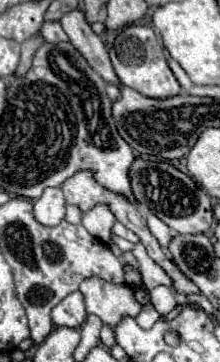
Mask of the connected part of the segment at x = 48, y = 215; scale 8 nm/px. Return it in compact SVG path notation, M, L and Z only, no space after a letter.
M48 187L40 199L34 201L34 217L46 227L54 227L64 219L66 203L60 187Z

